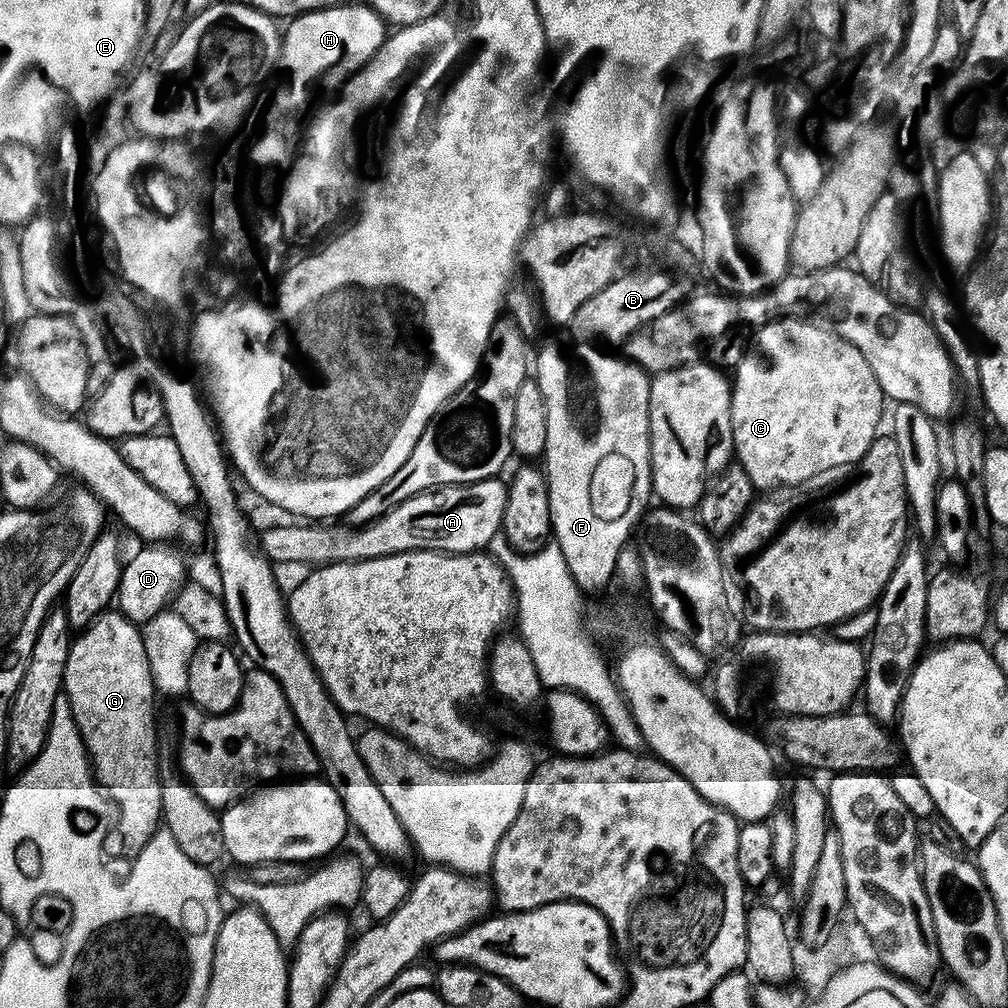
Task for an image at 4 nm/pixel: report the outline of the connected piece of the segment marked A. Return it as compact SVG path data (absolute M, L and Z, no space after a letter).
M493 478L490 480L479 480L478 482L470 482L469 484L441 484L438 488L429 488L426 492L419 492L414 494L410 498L406 498L401 504L396 504L395 507L390 509L386 514L378 517L376 520L371 520L364 525L347 526L340 524L342 522L330 522L328 526L291 526L291 524L285 524L283 526L272 527L261 531L260 538L260 550L261 553L273 563L278 562L314 562L313 564L325 564L325 563L344 563L346 561L354 560L367 560L374 557L382 557L398 552L414 552L417 550L435 550L437 552L475 552L477 550L487 549L490 538L494 538L498 535L498 531L504 522L504 507L506 506L506 498L508 497L508 485L503 479Z

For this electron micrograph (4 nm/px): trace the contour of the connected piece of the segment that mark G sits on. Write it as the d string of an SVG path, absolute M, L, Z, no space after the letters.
M103 610L83 629L80 637L71 641L64 671L63 695L80 731L80 737L90 757L93 773L117 807L117 819L102 842L107 858L136 859L144 851L146 842L160 826L162 772L156 769L156 716L152 713L152 699L158 696L152 680L147 650L141 631L119 610Z

